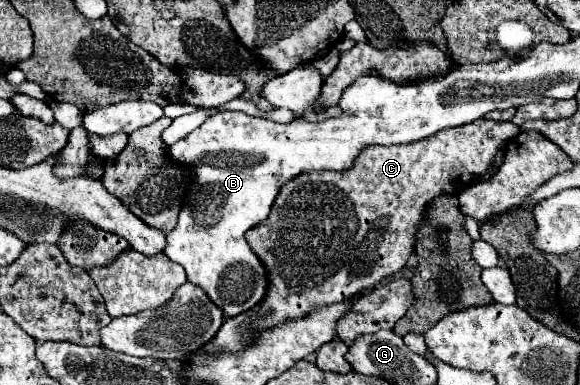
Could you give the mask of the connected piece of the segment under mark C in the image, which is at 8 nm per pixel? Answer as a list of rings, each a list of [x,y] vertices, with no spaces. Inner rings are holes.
[[[477,119],[469,125],[439,131],[435,133],[435,137],[423,139],[419,143],[389,147],[367,145],[355,157],[351,169],[309,171],[281,185],[279,195],[271,205],[269,217],[261,221],[261,225],[255,225],[245,233],[249,247],[265,267],[269,281],[267,293],[249,311],[225,319],[225,323],[217,331],[217,337],[203,345],[201,351],[221,353],[225,349],[227,353],[235,355],[249,347],[255,341],[255,335],[263,329],[267,331],[287,321],[303,319],[321,307],[343,303],[345,299],[367,293],[401,273],[403,265],[415,249],[415,231],[425,205],[429,205],[431,199],[441,193],[457,195],[459,191],[469,187],[477,175],[491,171],[495,151],[517,133],[519,127],[511,121]]]

